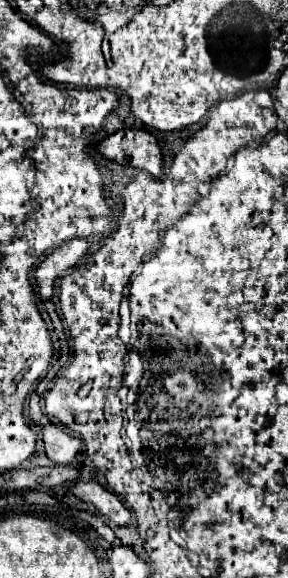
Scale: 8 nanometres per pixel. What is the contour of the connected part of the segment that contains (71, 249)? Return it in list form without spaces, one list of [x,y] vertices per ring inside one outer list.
[[[74,238],[66,244],[62,244],[58,250],[54,250],[50,256],[46,256],[38,264],[38,268],[34,270],[34,280],[38,284],[38,298],[44,302],[46,310],[50,314],[56,338],[60,342],[60,348],[64,346],[64,328],[62,328],[62,320],[58,318],[58,314],[54,310],[54,302],[52,302],[54,282],[58,276],[62,276],[66,270],[70,270],[86,252],[88,252],[88,242],[82,238],[78,238],[78,240]]]

